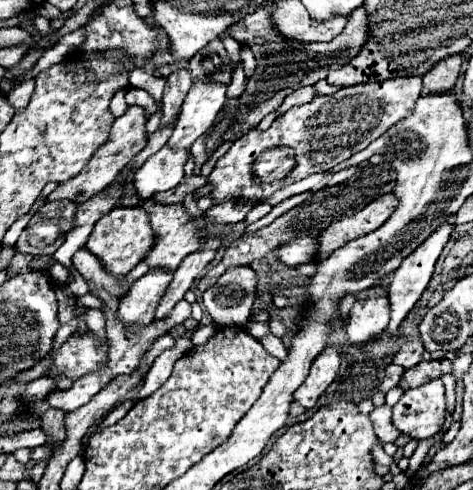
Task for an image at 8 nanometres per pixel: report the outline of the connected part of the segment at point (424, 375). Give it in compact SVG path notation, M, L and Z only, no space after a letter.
M440 359L440 361L420 361L418 365L406 369L402 381L400 381L400 387L404 389L410 389L410 387L418 387L418 385L424 385L432 379L438 379L440 375L444 373L452 373L452 363L446 361L446 359Z

